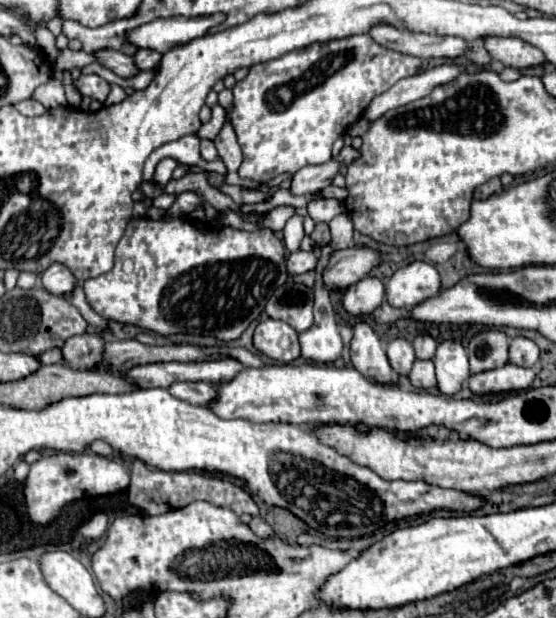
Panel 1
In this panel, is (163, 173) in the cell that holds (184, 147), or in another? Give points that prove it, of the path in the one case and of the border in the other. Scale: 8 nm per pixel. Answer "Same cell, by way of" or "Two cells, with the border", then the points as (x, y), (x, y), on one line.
Two cells, with the border (153, 179), (154, 171), (156, 169), (157, 164), (164, 158), (173, 158), (178, 163)

